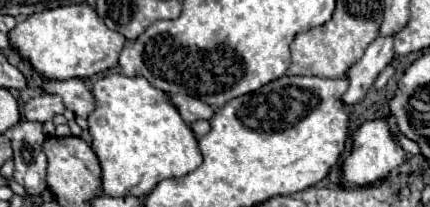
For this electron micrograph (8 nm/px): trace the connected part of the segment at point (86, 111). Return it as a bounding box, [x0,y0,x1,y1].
[33,74,97,118]

